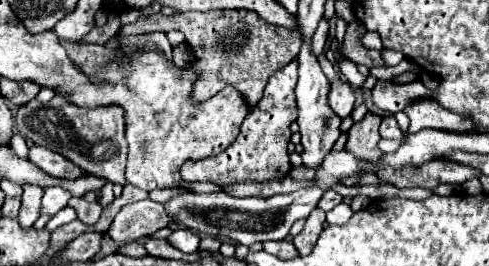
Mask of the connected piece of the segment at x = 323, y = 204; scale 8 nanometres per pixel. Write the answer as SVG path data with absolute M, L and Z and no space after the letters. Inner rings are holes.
M329 191L329 195L319 201L319 207L321 207L323 211L329 211L329 209L333 209L333 207L339 205L339 203L343 203L343 195L339 195L337 191Z

